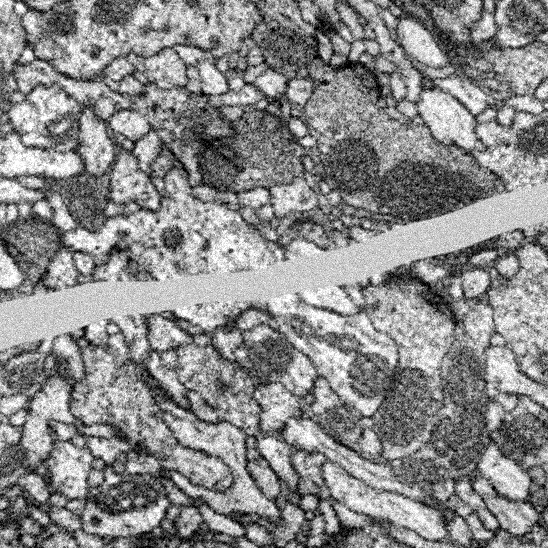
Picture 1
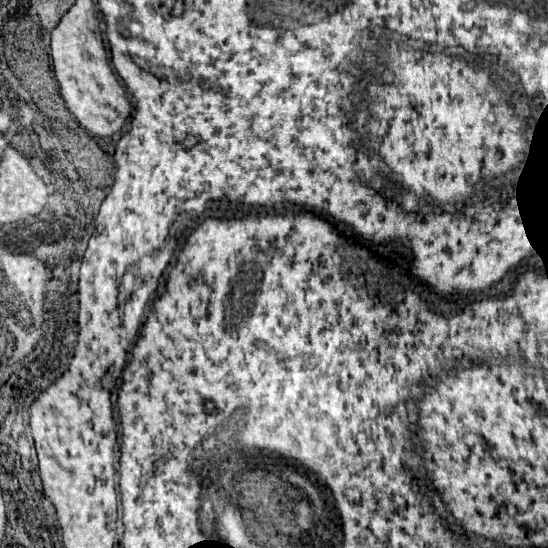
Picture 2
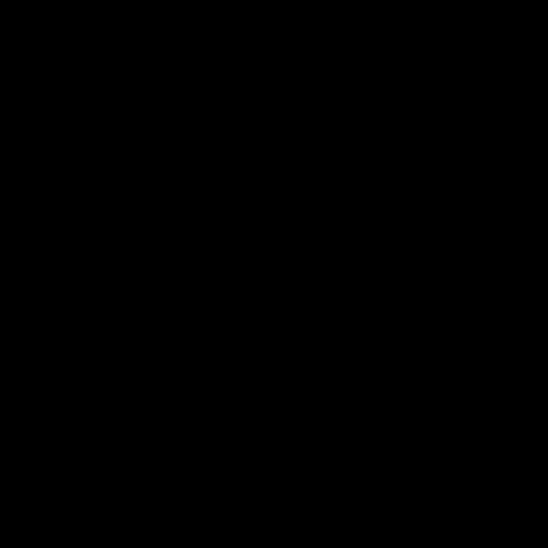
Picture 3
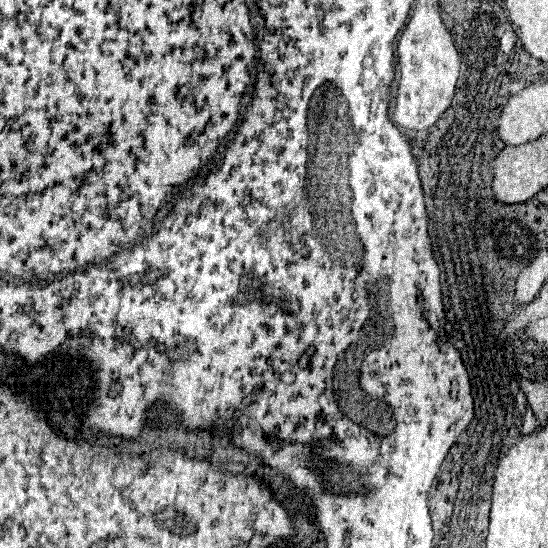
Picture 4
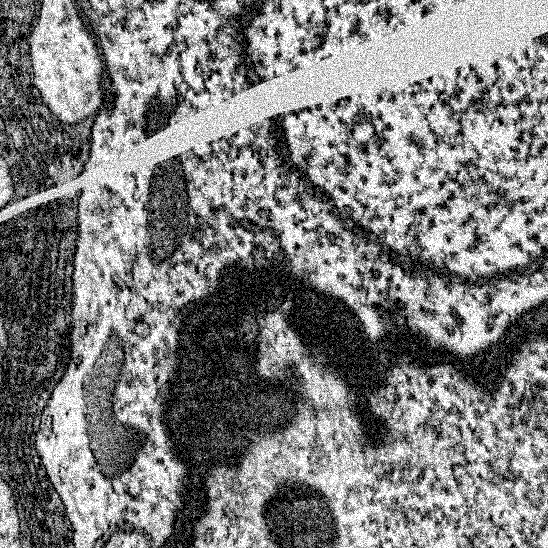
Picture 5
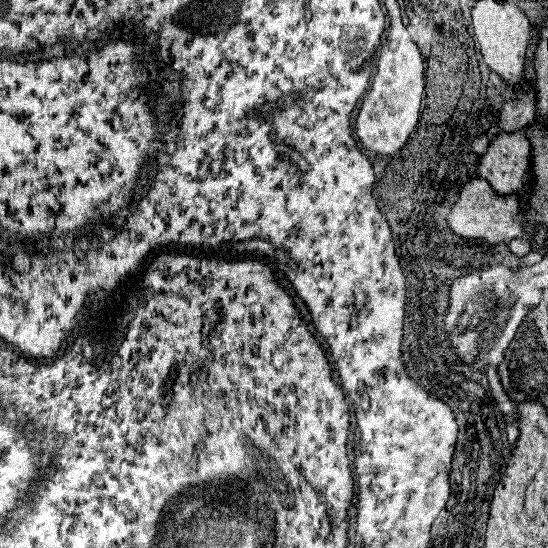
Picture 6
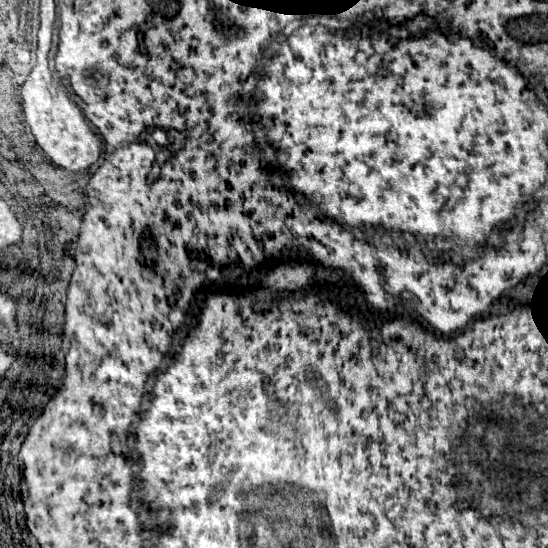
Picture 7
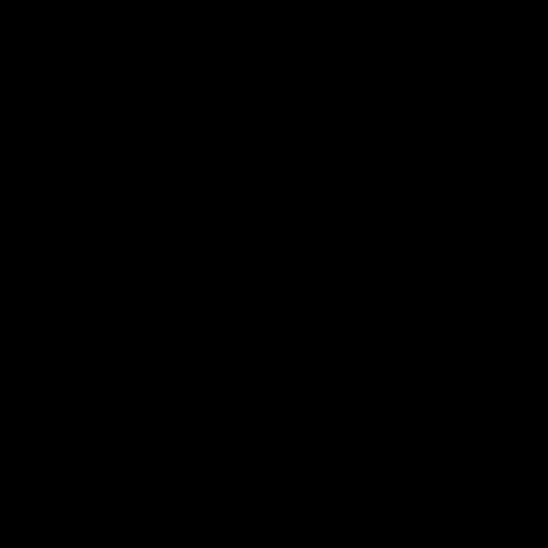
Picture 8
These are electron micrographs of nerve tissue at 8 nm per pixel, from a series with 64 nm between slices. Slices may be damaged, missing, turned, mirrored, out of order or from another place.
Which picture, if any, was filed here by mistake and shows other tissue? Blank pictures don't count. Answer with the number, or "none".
1

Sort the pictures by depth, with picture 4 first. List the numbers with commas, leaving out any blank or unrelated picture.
4, 5, 7, 6, 2

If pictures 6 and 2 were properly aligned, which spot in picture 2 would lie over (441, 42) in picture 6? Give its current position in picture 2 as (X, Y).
(28, 12)

